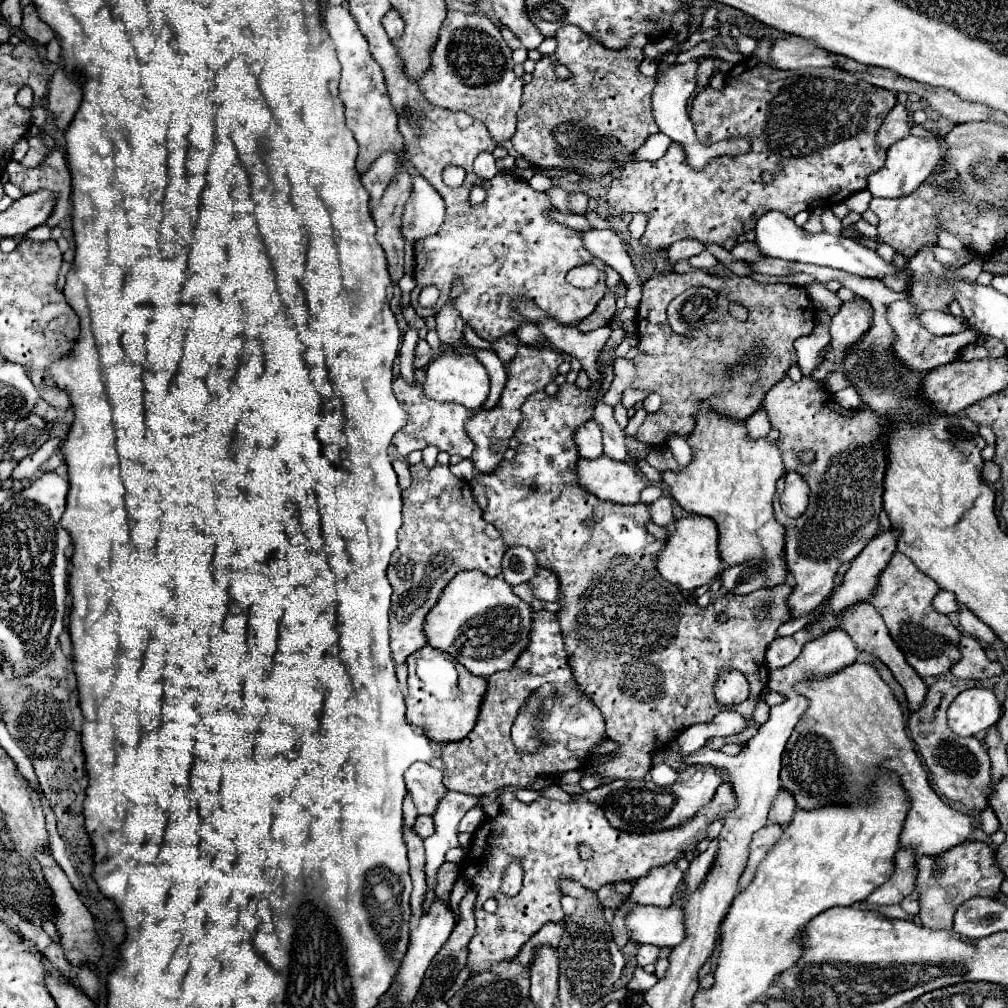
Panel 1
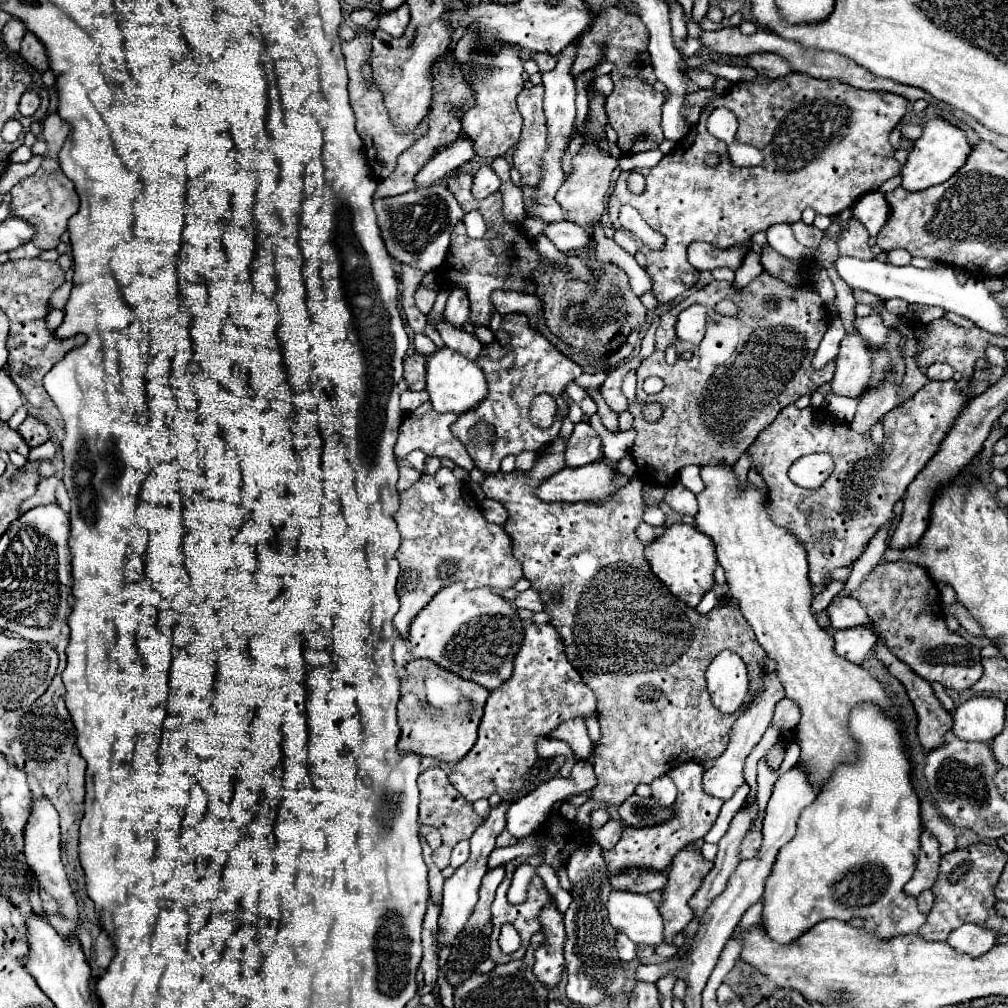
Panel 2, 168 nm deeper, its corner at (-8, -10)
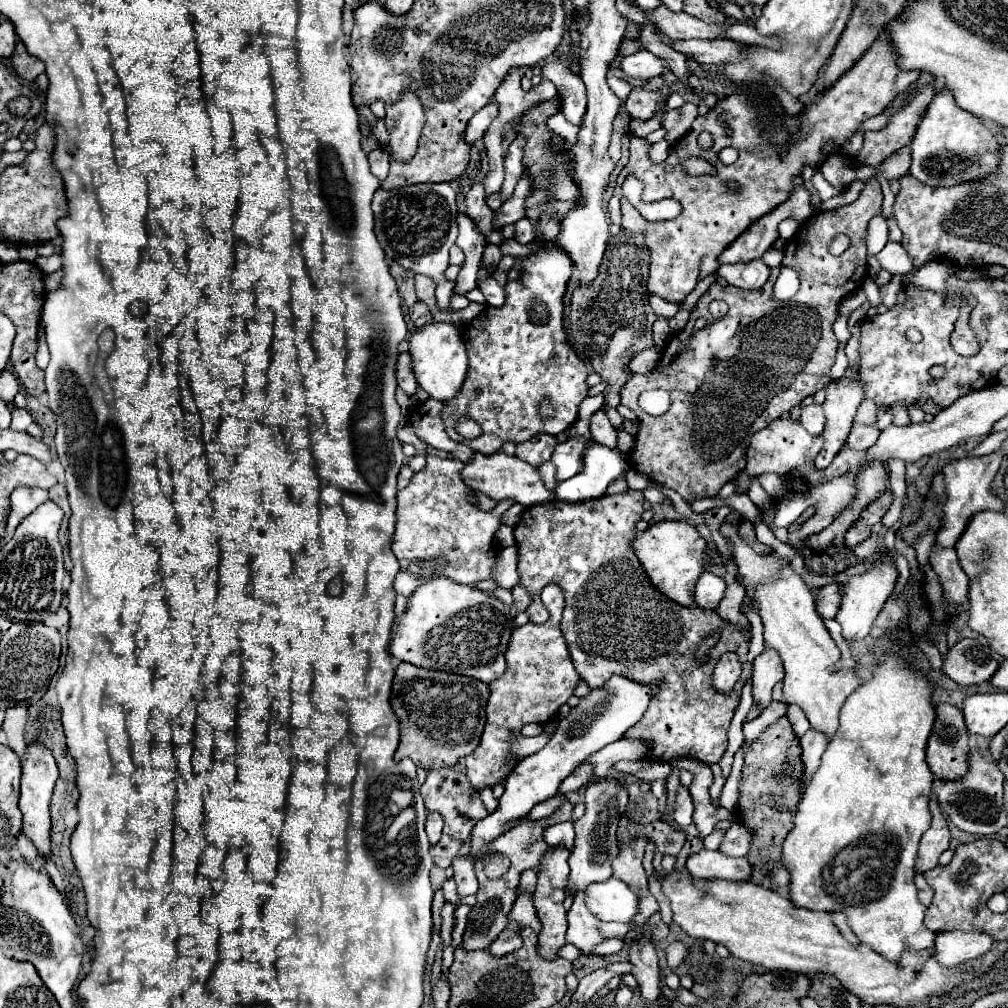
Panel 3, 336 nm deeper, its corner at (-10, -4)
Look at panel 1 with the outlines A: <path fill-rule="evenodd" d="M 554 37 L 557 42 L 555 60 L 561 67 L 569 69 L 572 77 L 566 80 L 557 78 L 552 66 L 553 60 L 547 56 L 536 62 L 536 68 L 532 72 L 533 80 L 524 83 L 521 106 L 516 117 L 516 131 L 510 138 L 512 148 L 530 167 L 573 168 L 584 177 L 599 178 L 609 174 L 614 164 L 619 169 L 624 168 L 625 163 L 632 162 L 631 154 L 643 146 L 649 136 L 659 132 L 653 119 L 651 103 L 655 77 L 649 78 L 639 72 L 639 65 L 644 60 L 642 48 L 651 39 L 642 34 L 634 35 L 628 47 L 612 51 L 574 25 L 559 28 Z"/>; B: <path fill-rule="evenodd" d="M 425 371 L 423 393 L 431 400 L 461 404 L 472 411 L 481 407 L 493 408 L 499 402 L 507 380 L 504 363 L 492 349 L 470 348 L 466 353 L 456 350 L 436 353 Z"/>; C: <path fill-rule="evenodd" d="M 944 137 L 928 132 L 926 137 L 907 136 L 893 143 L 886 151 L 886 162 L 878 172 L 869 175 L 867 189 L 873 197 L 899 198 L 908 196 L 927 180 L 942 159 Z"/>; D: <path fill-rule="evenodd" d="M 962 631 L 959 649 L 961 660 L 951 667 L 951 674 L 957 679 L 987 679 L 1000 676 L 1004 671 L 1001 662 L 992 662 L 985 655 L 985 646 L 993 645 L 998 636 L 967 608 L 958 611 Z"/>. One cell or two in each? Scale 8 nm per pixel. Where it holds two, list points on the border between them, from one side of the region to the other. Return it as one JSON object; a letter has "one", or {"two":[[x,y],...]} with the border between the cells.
{"A":"one","B":{"two":[[470,350],[488,376],[489,391],[484,401],[484,406]]},"C":"one","D":{"two":[[963,634],[972,635],[984,646]]}}

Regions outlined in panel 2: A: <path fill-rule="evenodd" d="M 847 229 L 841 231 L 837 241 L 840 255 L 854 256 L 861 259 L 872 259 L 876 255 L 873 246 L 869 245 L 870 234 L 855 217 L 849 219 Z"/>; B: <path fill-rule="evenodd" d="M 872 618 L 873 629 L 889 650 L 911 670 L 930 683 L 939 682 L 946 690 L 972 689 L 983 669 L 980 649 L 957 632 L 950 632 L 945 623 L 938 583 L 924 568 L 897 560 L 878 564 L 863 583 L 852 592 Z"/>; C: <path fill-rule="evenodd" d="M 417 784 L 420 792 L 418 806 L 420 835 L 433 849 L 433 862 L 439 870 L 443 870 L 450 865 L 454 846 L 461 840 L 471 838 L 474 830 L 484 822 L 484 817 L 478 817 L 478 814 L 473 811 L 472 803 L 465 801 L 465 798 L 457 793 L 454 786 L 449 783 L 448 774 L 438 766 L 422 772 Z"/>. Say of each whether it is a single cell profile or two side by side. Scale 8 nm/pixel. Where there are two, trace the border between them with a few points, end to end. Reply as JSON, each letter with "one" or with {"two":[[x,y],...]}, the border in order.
{"A":"one","B":"one","C":{"two":[[420,825],[432,825],[439,832],[441,843],[433,850]]}}

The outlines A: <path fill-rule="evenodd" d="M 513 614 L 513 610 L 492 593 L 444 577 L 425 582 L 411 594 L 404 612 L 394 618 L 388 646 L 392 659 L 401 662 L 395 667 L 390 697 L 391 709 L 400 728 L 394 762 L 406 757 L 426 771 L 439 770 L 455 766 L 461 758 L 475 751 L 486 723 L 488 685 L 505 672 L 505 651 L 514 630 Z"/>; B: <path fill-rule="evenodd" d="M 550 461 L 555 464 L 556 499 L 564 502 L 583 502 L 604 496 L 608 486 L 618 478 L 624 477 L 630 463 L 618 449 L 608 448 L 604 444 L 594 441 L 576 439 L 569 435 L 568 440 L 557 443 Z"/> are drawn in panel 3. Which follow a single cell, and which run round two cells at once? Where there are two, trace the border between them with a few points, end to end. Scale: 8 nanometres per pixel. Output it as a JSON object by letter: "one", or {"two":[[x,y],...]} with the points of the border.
{"A":{"two":[[401,662],[407,661],[423,668],[475,677],[487,685]]},"B":{"two":[[590,441],[582,453],[581,469],[558,483]]}}

